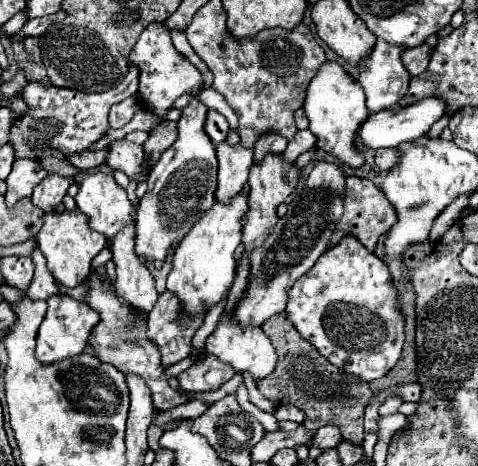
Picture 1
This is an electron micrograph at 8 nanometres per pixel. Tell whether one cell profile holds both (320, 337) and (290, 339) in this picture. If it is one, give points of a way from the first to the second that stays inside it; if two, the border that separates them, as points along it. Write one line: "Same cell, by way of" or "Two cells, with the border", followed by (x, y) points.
Two cells, with the border (285, 314), (286, 318), (296, 327), (296, 330), (304, 340), (307, 340), (313, 347), (316, 347), (316, 350), (328, 362), (344, 369)

